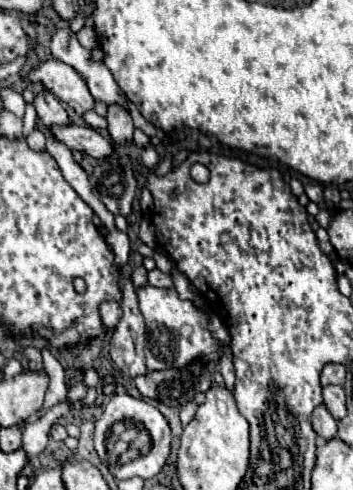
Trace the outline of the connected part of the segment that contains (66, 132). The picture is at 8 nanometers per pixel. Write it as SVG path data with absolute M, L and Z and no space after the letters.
M66 125L66 127L50 127L50 131L56 135L58 141L68 145L72 151L82 151L94 159L106 159L114 153L112 143L92 127Z

